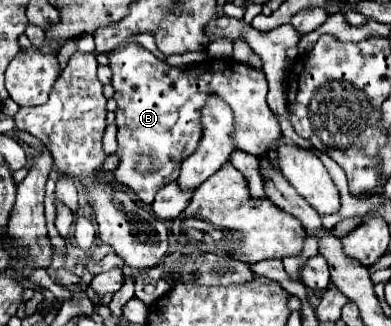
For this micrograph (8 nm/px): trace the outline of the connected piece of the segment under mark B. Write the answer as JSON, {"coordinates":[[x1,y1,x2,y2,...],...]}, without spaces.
{"coordinates":[[131,42,127,48,119,52,109,54,111,70,113,70,113,98,117,100,117,110,115,110,115,126,117,126,117,156,119,156,119,166,113,170,115,182,131,188,139,202,151,204,157,190,163,188,169,182,175,182,179,176,181,162,191,156,199,140,203,136,203,126,201,126,201,108,205,106,205,100,209,94,221,96,229,108,233,110,235,116,235,134,233,142,239,150,261,156,267,152,267,146,281,136,281,128,277,118,267,106,267,80,261,70,255,70,251,66,239,64,233,58,211,58,207,64,199,64,193,68,173,68,165,60,157,58,155,54,147,52,141,48,137,42]]}

